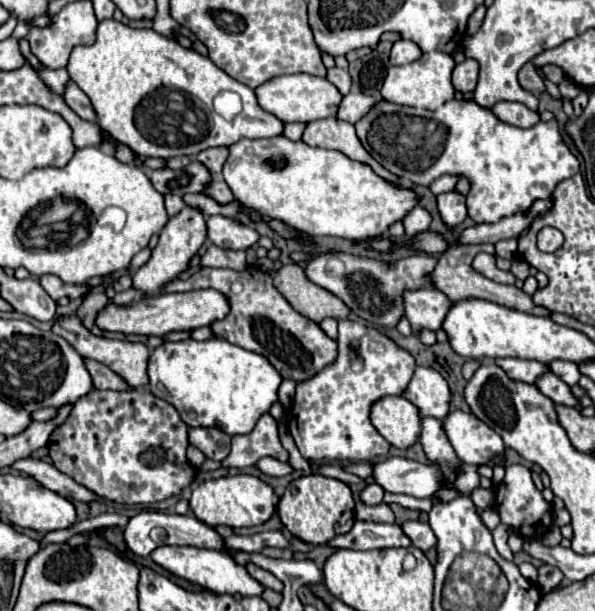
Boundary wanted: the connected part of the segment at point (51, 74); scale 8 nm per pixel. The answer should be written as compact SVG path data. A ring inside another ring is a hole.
M26 38L19 39L20 50L28 61L30 67L34 67L34 71L38 73L38 77L46 83L46 87L50 91L54 91L56 95L64 95L66 91L66 83L70 81L70 75L66 69L48 69L46 65L42 65L38 61L38 57L30 51L29 43Z

